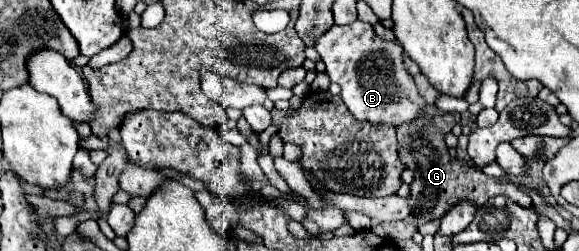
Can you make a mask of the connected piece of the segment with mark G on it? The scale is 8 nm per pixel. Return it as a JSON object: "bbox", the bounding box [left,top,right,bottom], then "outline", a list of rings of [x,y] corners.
{"bbox":[398,106,532,222],"outline":[[[426,106],[426,110],[418,116],[418,120],[398,128],[400,160],[406,162],[406,168],[414,172],[414,182],[410,184],[410,196],[408,196],[412,216],[418,222],[440,220],[458,202],[470,200],[476,208],[480,208],[488,198],[498,194],[506,196],[508,200],[514,200],[522,208],[530,208],[532,198],[526,192],[522,192],[514,182],[486,176],[480,168],[474,168],[464,160],[450,158],[448,148],[444,144],[444,136],[450,132],[450,128],[456,122],[460,122],[460,114],[456,112],[450,114],[450,112],[442,112],[436,106]]]}

